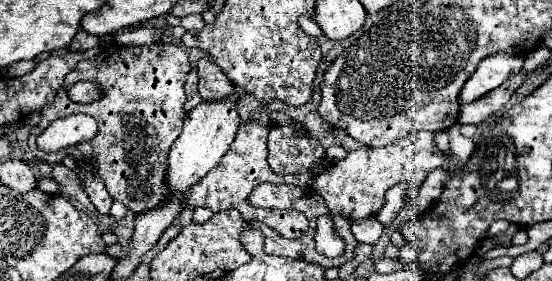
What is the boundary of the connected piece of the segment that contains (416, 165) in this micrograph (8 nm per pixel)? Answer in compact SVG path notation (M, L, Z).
M420 130L398 140L398 144L390 144L386 148L362 146L358 150L348 152L346 158L334 162L322 174L316 176L314 190L324 198L330 216L342 216L348 222L356 222L362 218L376 216L380 212L388 188L400 182L416 184L418 188L434 168L444 164L444 160L444 152L434 142L434 132Z

